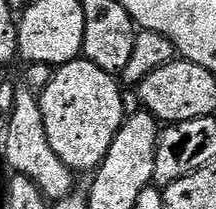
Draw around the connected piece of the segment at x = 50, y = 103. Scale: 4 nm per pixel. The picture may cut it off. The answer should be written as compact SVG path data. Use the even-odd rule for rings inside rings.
M83 57L57 66L52 72L50 85L39 92L40 119L44 122L43 138L73 173L95 172L106 157L126 118L123 93L115 74L103 72Z

